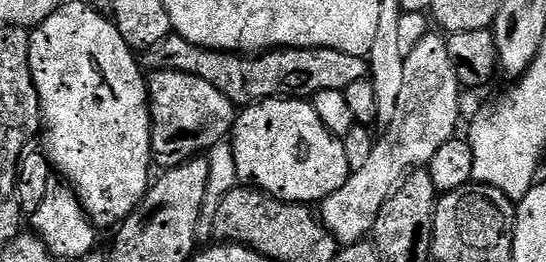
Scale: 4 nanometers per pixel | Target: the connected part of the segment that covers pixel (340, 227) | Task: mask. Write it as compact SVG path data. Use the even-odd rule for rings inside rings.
M429 33L418 41L413 51L404 56L406 78L402 81L402 93L398 97L398 109L394 113L394 121L387 124L388 131L377 138L374 153L370 153L370 161L366 161L363 169L351 172L342 185L330 197L321 199L318 204L318 214L324 223L324 228L336 238L337 244L347 245L367 240L373 234L382 207L391 198L393 192L403 183L405 176L415 168L427 168L428 163L457 134L456 126L460 123L460 91L462 84L454 69L454 61L450 61L448 40L443 34Z

